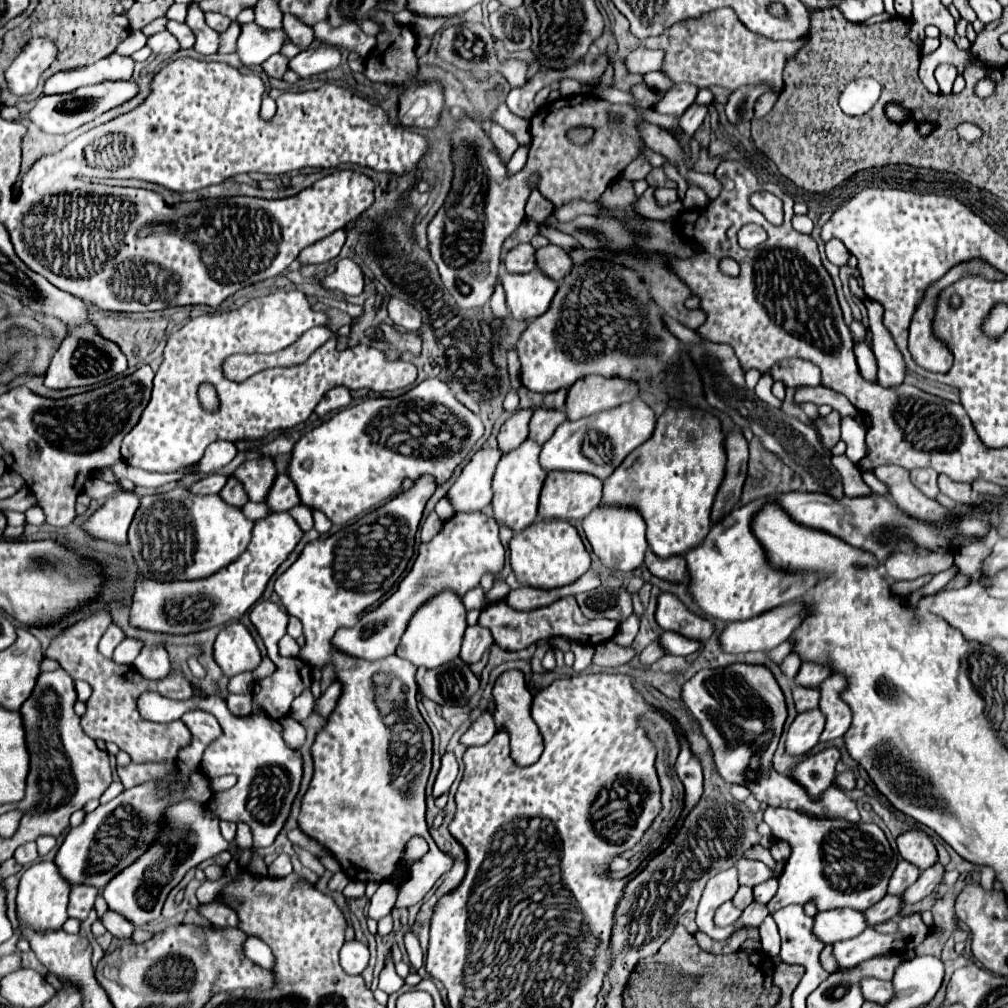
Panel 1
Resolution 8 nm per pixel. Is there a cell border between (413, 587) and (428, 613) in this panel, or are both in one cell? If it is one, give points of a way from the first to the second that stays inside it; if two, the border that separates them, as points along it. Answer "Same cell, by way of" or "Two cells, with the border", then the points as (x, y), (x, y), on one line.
Two cells, with the border (395, 654), (400, 639), (410, 624), (410, 619), (414, 618), (415, 612), (424, 603), (427, 603), (431, 598), (444, 591), (454, 592), (461, 598)

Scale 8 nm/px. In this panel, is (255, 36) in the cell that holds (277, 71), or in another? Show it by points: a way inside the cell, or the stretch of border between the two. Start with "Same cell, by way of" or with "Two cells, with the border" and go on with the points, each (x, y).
Two cells, with the border (259, 68), (261, 64), (264, 61), (266, 61), (266, 59), (269, 59), (272, 55), (278, 54), (280, 52)

